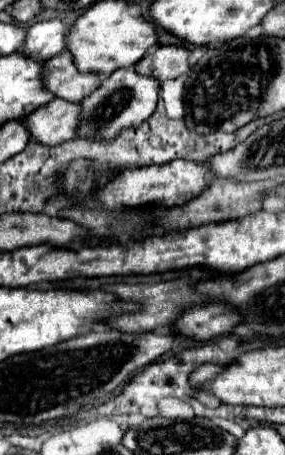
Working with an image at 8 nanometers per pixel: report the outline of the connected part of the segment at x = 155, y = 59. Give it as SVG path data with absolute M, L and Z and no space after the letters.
M157 46L141 62L135 64L135 70L153 76L157 80L169 80L169 78L179 78L181 74L189 72L189 50L185 46Z

